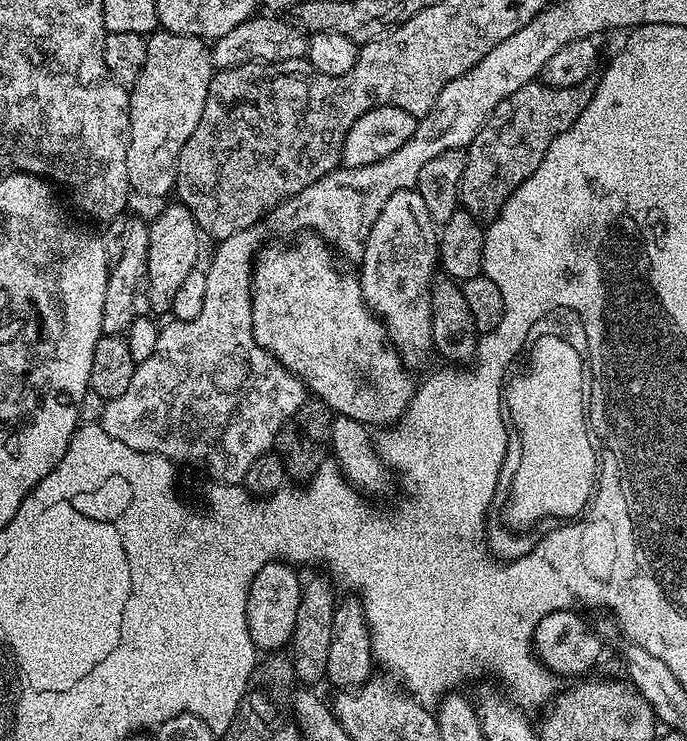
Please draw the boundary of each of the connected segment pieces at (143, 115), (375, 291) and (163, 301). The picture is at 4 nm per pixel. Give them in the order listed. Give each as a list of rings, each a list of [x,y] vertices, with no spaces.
[[[157,30],[147,37],[146,58],[142,70],[131,81],[130,146],[126,150],[126,174],[133,193],[164,196],[176,186],[176,163],[186,138],[194,134],[206,94],[214,75],[209,45],[198,36]]]
[[[415,188],[398,190],[398,194],[386,198],[386,206],[382,206],[382,214],[378,214],[378,222],[374,222],[374,230],[370,230],[364,258],[358,264],[358,275],[364,301],[384,323],[388,337],[392,339],[392,345],[409,366],[426,363],[428,355],[431,357],[434,352],[430,294],[437,272],[438,228],[430,218],[430,210],[426,210],[426,202],[422,202],[422,194],[418,194]]]
[[[171,203],[166,205],[148,224],[150,250],[148,251],[142,294],[144,298],[148,298],[149,309],[147,311],[152,314],[171,313],[177,289],[181,287],[185,277],[188,277],[189,273],[196,270],[200,264],[200,240],[202,241],[200,227],[196,225],[190,210],[186,210],[184,204]]]

